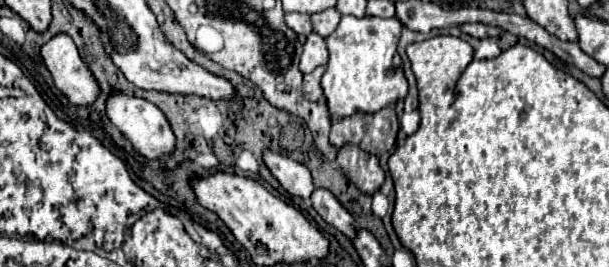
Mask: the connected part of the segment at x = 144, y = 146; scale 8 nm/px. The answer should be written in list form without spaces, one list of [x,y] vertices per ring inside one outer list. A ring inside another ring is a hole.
[[[115,93],[107,99],[107,117],[131,141],[135,151],[145,159],[161,159],[175,151],[175,135],[169,127],[167,117],[157,105],[139,97],[127,97],[123,93]]]

